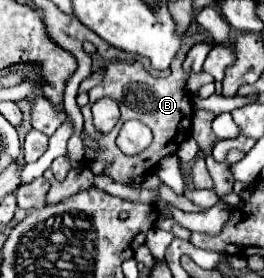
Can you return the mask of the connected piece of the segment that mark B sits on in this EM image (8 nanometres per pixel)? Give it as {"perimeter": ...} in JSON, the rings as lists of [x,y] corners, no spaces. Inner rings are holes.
{"perimeter":[[[187,33],[183,39],[181,49],[177,51],[175,61],[172,62],[172,71],[169,77],[165,79],[155,79],[151,77],[151,73],[141,65],[141,63],[125,63],[125,61],[117,61],[107,65],[105,69],[105,79],[93,87],[89,91],[89,103],[81,109],[83,117],[85,117],[85,131],[89,135],[93,135],[93,139],[97,139],[101,143],[101,153],[93,153],[91,149],[87,149],[87,161],[107,161],[109,167],[105,169],[107,175],[111,175],[115,181],[127,183],[129,179],[137,179],[143,175],[149,175],[155,171],[157,163],[161,157],[165,157],[167,153],[175,153],[177,147],[191,135],[191,115],[193,115],[193,97],[187,89],[187,79],[189,75],[183,71],[183,61],[187,57],[187,53],[191,51],[193,45],[197,43],[205,43],[207,37],[203,33]],[[101,97],[113,97],[115,101],[121,103],[121,119],[119,123],[111,129],[111,133],[97,133],[93,129],[93,117],[91,117],[91,105],[101,99]],[[139,117],[139,121],[143,121],[151,131],[153,131],[153,141],[147,149],[143,149],[137,155],[125,155],[117,145],[117,133],[123,125],[123,121],[127,119],[135,119]]]}

